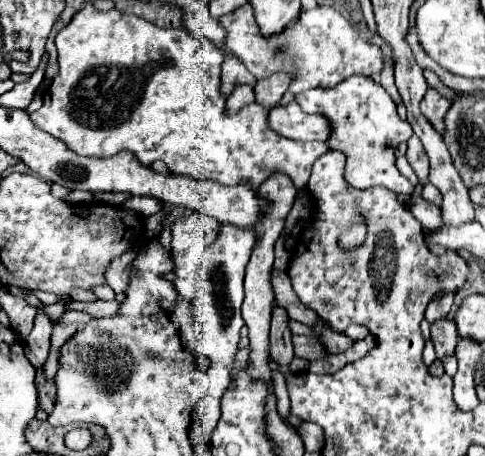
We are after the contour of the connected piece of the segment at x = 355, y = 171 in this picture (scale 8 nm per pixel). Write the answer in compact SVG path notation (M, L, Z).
M353 75L341 81L337 87L315 87L295 95L295 101L305 113L319 113L327 117L331 125L331 135L327 139L329 149L345 153L345 179L355 189L367 189L373 185L387 187L395 193L411 195L411 183L395 167L395 149L401 141L407 141L413 135L413 129L407 121L401 121L397 115L397 105L389 93L373 79L365 75Z

